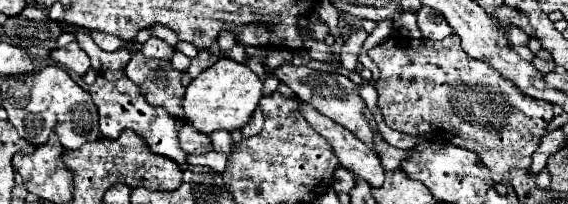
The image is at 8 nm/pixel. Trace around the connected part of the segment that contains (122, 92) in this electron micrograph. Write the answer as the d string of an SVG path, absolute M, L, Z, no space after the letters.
M99 70L97 80L89 86L89 94L93 98L93 104L97 106L99 112L99 130L105 138L115 140L123 130L133 130L143 142L151 148L151 152L165 156L179 166L187 164L187 152L179 146L179 130L175 126L175 120L163 112L163 108L151 108L147 104L141 88L131 82L123 70Z

